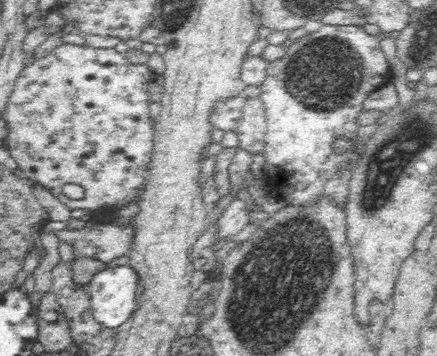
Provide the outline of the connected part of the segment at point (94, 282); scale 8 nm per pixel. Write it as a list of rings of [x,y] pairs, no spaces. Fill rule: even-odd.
[[[130,265],[98,271],[86,285],[94,318],[116,330],[136,310],[137,288],[138,275]]]

